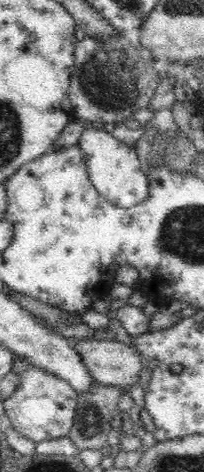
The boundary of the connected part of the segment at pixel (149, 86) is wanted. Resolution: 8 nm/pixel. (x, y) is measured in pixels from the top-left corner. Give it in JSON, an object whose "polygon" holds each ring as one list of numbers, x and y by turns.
{"polygon":[[85,35,82,41,77,41,72,67,71,83,69,85,69,103,73,107,73,118,84,121,88,125,99,125,101,123,121,123,132,118,139,109,144,109,149,104,157,87,160,87,161,79,155,61,148,51,131,43,124,36,108,37,108,39,96,39]]}

